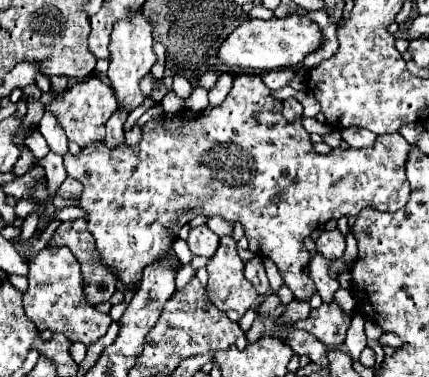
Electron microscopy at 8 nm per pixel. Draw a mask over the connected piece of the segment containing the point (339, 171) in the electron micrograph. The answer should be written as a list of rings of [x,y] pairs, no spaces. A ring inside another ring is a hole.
[[[238,74],[222,106],[207,107],[198,114],[162,114],[144,124],[144,136],[138,146],[108,148],[104,142],[94,142],[94,146],[84,146],[78,154],[64,154],[68,176],[84,184],[80,208],[88,212],[88,230],[96,238],[102,260],[118,272],[120,282],[128,286],[138,282],[144,266],[172,250],[178,230],[182,228],[182,216],[202,214],[210,218],[220,214],[229,222],[240,222],[248,238],[248,249],[256,256],[270,258],[294,296],[308,300],[314,294],[314,282],[304,274],[304,266],[310,260],[304,238],[308,238],[312,230],[322,228],[330,218],[357,216],[366,206],[386,212],[396,212],[406,206],[410,186],[404,168],[412,146],[398,132],[382,134],[376,146],[364,150],[334,148],[328,154],[316,154],[300,120],[286,122],[286,118],[282,118],[282,100],[276,100],[270,92],[258,74]]]

